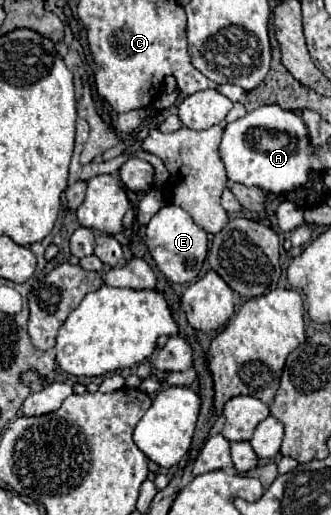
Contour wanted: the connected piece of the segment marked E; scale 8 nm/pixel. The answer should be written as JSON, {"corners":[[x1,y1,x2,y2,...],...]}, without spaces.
{"corners":[[175,204,163,206,147,224,147,248,157,264,157,268,165,274,167,280,175,284,187,284,197,280,201,266,207,258,207,232,193,222,193,218]]}

